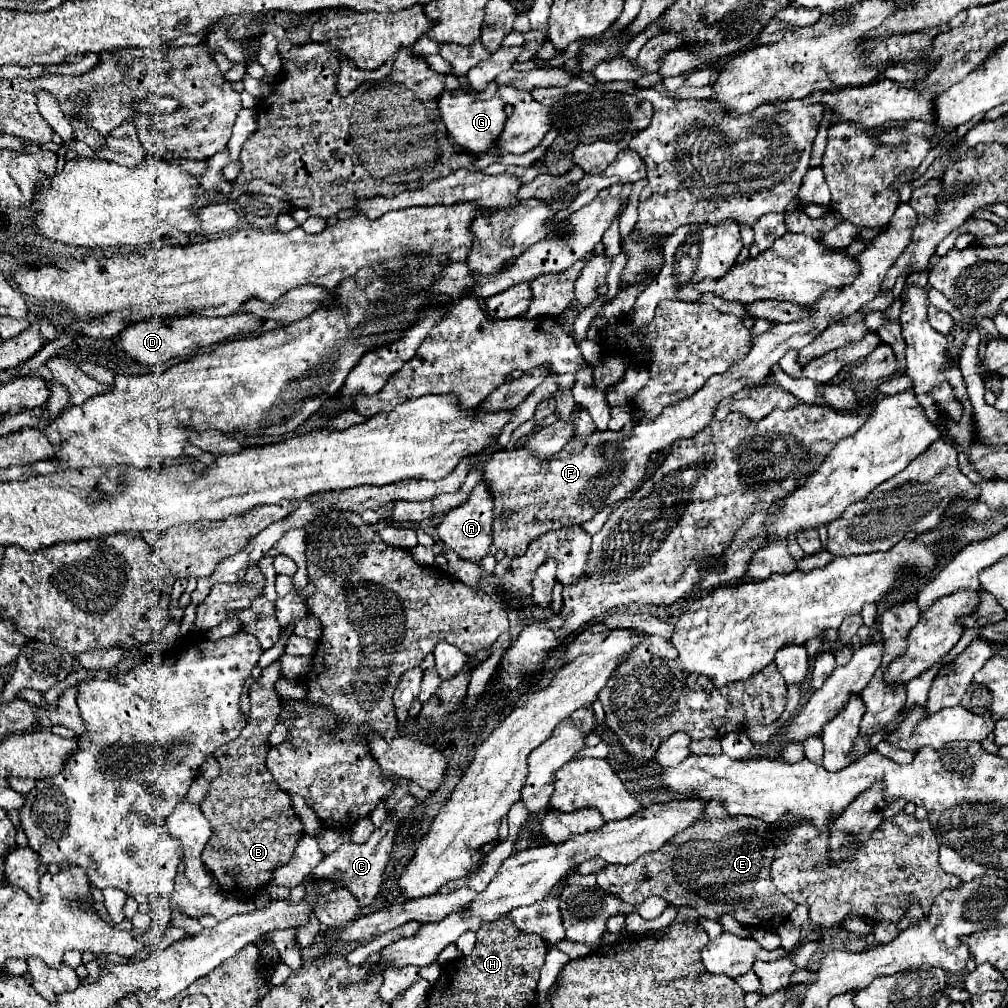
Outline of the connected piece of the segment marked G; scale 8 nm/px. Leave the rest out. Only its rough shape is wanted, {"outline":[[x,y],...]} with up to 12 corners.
{"outline":[[444,91],[438,109],[470,155],[492,153],[506,123],[498,95]]}

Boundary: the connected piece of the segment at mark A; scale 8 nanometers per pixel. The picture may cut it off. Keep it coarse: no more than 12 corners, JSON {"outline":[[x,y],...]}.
{"outline":[[478,483],[438,537],[464,561],[492,545],[492,495]]}

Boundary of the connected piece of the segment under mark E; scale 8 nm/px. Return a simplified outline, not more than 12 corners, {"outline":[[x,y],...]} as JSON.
{"outline":[[706,805],[698,823],[598,887],[704,919],[778,927],[772,825]]}

